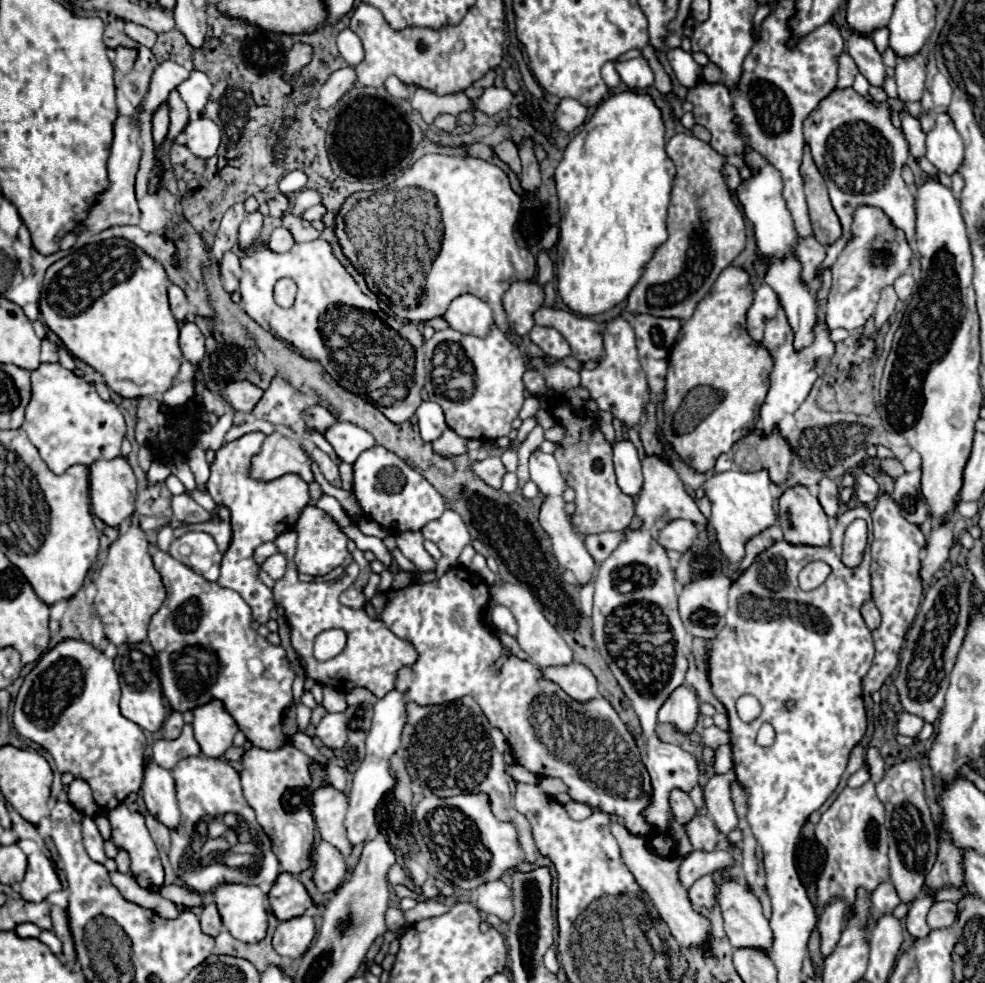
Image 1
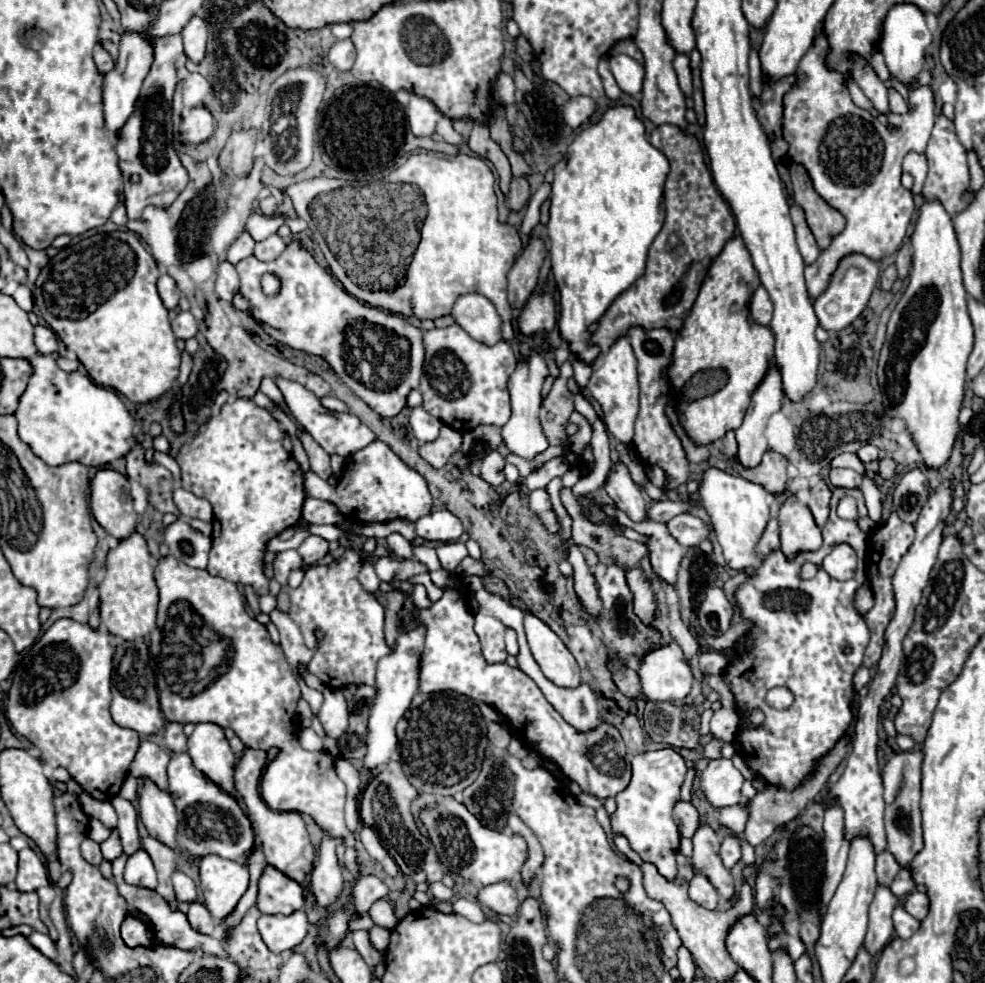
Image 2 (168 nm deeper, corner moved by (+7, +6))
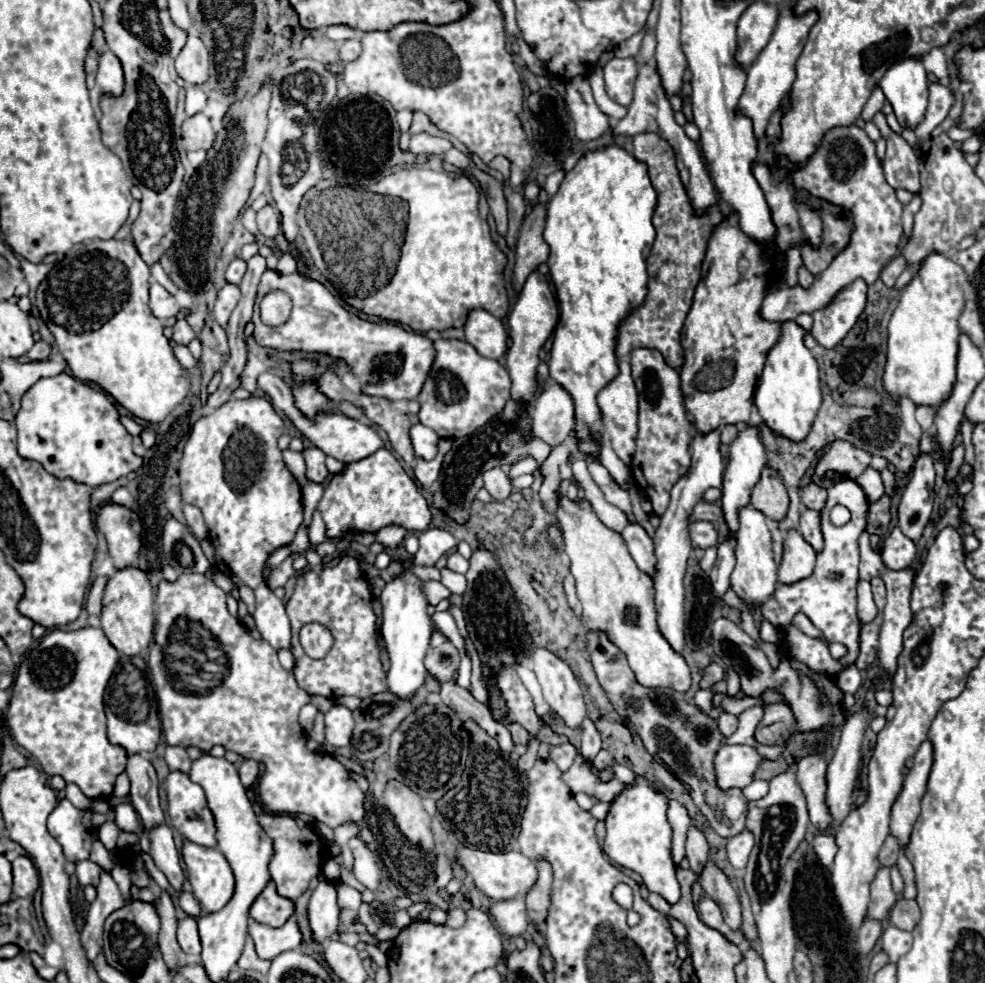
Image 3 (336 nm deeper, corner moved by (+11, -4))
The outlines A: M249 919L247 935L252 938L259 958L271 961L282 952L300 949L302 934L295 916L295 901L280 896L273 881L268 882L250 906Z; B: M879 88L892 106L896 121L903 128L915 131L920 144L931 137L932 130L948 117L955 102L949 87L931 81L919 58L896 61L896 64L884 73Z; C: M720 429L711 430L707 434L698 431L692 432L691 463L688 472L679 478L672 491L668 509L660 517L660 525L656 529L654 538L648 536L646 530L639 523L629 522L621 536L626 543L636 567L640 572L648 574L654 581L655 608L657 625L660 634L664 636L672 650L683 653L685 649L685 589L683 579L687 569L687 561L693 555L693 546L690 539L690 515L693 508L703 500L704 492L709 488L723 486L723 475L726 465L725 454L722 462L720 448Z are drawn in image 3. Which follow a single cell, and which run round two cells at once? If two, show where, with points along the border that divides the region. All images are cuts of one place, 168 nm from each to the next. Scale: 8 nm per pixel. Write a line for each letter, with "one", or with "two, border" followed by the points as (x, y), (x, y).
A: two, border (294, 915), (292, 914), (279, 926), (250, 920)
B: two, border (930, 80), (928, 83), (928, 101), (923, 120), (915, 130)
C: two, border (653, 539), (652, 543), (656, 560), (653, 576)

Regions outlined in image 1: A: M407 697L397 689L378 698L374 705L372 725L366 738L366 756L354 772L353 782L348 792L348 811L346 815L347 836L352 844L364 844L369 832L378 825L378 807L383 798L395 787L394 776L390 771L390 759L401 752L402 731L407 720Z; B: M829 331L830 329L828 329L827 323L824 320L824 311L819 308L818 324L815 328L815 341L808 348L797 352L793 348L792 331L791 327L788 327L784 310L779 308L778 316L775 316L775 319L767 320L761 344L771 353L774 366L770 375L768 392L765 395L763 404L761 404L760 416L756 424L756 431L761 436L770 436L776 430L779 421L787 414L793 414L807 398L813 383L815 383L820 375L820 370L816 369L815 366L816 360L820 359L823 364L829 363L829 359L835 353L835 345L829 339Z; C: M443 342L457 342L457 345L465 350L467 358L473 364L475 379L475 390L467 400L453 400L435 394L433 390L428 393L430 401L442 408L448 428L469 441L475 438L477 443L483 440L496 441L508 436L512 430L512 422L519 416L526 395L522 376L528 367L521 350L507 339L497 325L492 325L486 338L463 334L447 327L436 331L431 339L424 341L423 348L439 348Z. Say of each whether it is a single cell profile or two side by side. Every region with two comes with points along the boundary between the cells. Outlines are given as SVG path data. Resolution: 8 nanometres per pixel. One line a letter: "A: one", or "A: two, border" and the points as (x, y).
A: one
B: one
C: one

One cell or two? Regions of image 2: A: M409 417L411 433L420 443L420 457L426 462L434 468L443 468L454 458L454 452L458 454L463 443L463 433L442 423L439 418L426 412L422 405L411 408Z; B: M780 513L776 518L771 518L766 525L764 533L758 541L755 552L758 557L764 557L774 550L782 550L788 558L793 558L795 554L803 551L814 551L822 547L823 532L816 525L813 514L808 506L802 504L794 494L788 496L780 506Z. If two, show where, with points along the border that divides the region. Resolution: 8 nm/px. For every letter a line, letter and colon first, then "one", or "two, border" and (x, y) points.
A: two, border (442, 423), (436, 437), (420, 444)
B: two, border (777, 519), (778, 534), (779, 548)

